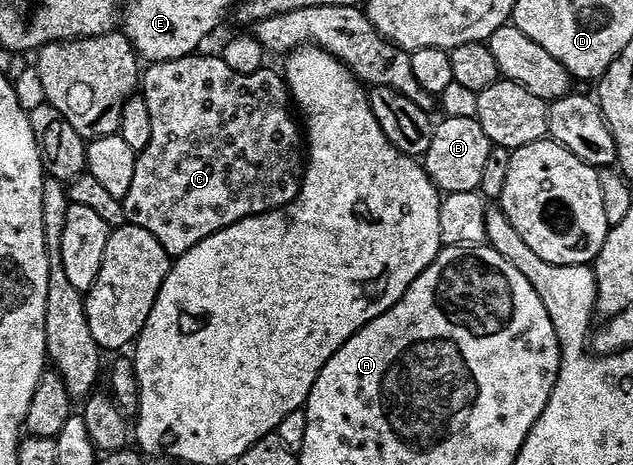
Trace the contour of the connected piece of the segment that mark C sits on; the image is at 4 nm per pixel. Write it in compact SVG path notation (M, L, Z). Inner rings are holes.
M199 56L152 61L142 70L141 95L145 99L145 107L149 107L149 123L153 127L153 133L149 135L147 146L136 156L133 183L129 183L129 191L121 199L124 218L130 224L145 227L145 231L149 231L149 235L153 235L157 243L161 243L172 258L180 257L182 253L189 251L189 247L201 243L203 237L213 235L217 230L229 227L235 221L252 217L258 213L268 213L271 209L279 209L285 203L289 203L297 195L305 168L305 153L301 148L301 129L297 121L297 126L295 126L295 121L291 118L293 105L289 100L287 82L282 76L276 70L274 73L270 67L258 69L249 75L241 75L241 71L233 71L230 67L225 67L222 56Z

